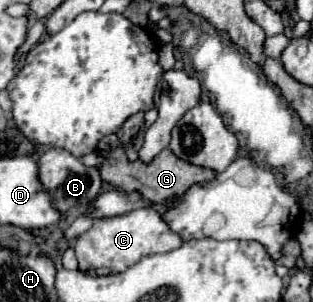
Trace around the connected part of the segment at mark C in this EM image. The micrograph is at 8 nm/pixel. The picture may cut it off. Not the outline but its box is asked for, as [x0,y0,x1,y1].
[73,208,183,276]

